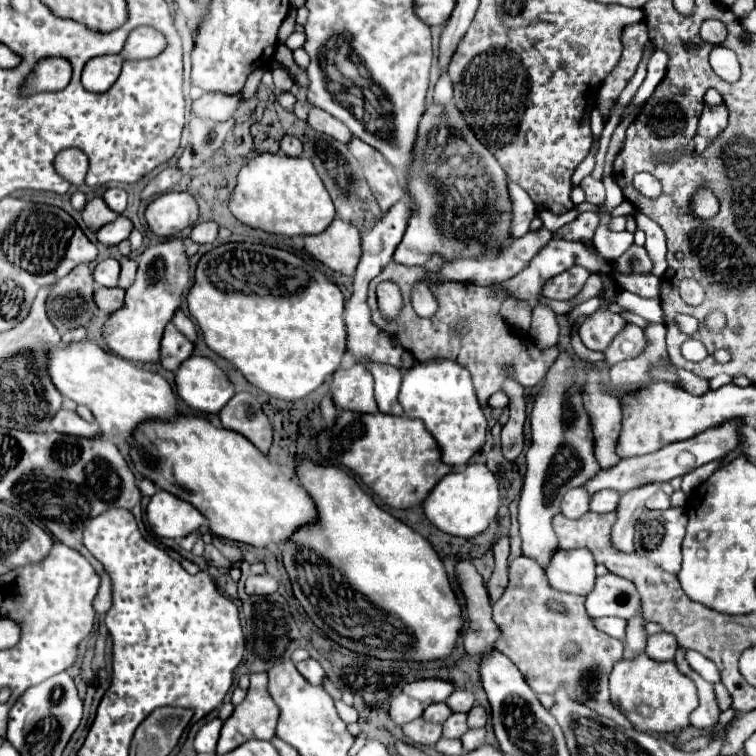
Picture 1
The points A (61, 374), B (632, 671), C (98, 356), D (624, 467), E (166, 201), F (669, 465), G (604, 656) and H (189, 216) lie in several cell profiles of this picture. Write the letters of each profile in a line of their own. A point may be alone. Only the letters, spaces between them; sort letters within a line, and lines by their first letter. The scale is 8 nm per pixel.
A C
B
D F
E H
G

